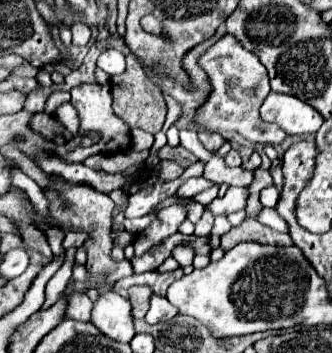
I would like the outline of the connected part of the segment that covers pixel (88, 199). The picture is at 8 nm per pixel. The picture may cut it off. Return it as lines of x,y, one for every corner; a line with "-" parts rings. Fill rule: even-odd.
61,177
57,183
51,185
51,189
45,189
45,195
51,203
51,217
59,219
61,227
65,231
87,231
89,239
85,241
87,249
87,271
89,273
109,273
109,281
105,285
115,283
123,277
133,275
133,267
129,261
113,261
111,259
111,249
113,249
113,237
111,237
111,211
113,211
113,201
105,193
97,193
95,189
87,185
71,185
65,183

